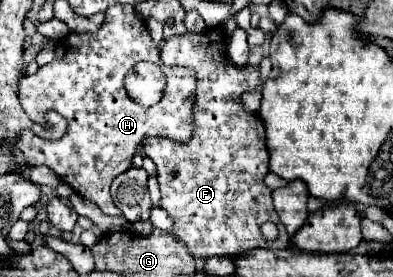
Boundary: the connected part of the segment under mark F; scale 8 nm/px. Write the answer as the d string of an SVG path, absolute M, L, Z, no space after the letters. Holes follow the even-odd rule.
M207 28L201 34L179 34L165 40L161 46L161 60L165 66L187 66L197 72L199 78L199 96L193 108L195 116L195 136L189 144L177 144L173 140L161 138L147 138L143 140L143 154L153 160L157 166L157 178L161 186L161 200L159 206L169 212L173 218L173 234L185 242L189 252L195 258L211 258L211 256L237 256L247 250L255 248L269 248L269 250L283 250L289 246L291 236L287 236L271 198L271 188L265 186L263 178L269 172L269 152L265 146L265 126L263 120L249 112L240 97L245 92L258 88L261 80L259 66L245 64L237 68L227 58L227 36L221 28ZM265 222L277 224L279 236L277 240L261 238L261 226Z

